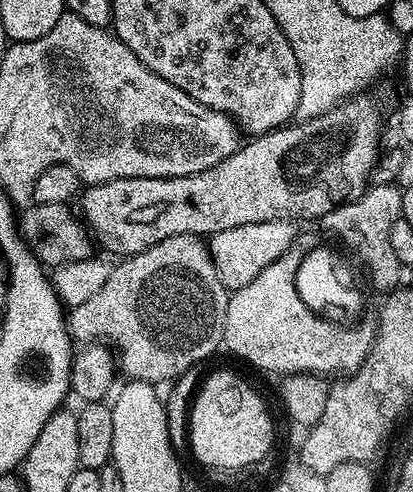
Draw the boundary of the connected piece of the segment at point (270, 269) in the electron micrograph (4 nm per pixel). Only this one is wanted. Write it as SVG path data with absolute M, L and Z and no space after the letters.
M309 229L296 234L294 243L273 265L265 265L249 285L230 292L225 313L225 329L223 343L239 359L260 367L263 371L272 371L279 377L295 374L311 374L322 377L339 377L344 373L354 373L366 359L370 351L367 339L360 335L360 326L353 325L347 330L347 335L339 335L339 331L331 331L331 327L323 327L319 319L311 319L307 311L303 311L303 303L299 303L299 295L295 295L297 286L291 287L291 279L295 279L295 263L305 257L316 242L317 237L309 237Z

